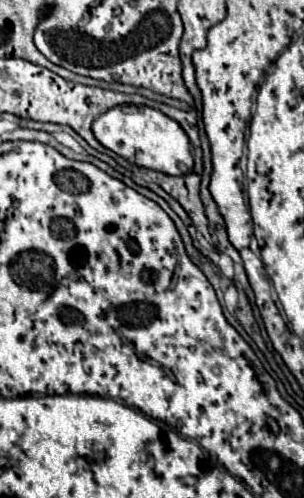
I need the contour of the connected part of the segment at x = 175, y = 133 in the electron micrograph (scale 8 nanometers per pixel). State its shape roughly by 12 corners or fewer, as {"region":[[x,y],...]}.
{"region":[[145,105],[111,107],[93,133],[119,157],[193,171],[187,133]]}

